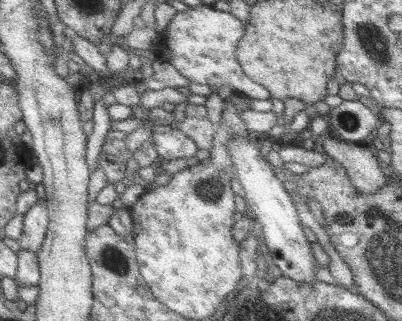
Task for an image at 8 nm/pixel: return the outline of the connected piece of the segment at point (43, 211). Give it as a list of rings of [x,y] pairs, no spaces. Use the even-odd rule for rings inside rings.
[[[47,197],[42,198],[25,214],[25,232],[19,242],[22,248],[35,252],[41,250],[51,224],[48,205]]]

